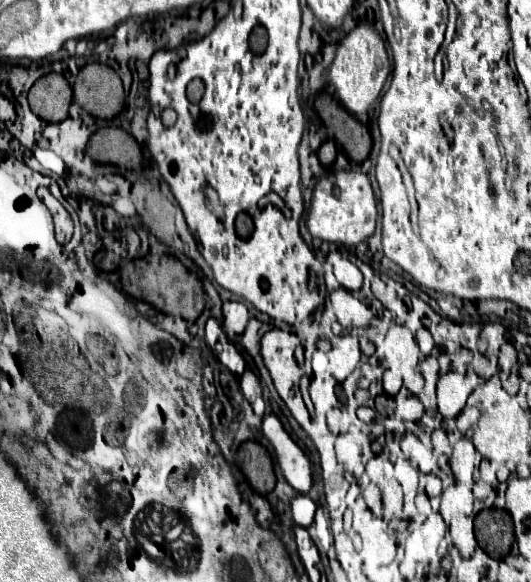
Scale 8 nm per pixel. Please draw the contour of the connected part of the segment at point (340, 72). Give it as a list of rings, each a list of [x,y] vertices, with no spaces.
[[[356,25],[338,45],[336,57],[330,67],[330,83],[342,105],[354,113],[366,113],[382,93],[382,85],[390,75],[390,61],[382,37],[370,25]]]

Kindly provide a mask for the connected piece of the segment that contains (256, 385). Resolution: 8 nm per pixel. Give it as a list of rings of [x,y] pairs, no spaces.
[[[246,369],[246,371],[240,375],[240,389],[242,389],[242,395],[244,395],[250,403],[254,403],[256,399],[262,397],[260,381],[256,379],[256,375],[254,375],[250,369]]]

